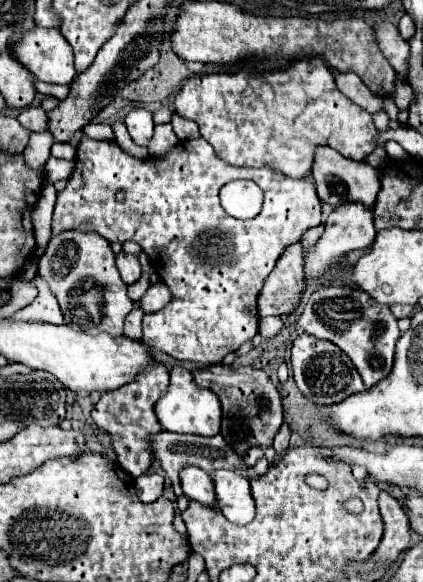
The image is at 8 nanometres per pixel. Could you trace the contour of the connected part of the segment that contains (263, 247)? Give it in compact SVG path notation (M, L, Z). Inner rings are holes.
M83 135L79 145L76 149L75 157L75 171L73 175L69 177L67 181L67 187L57 195L57 203L55 203L55 211L53 211L53 223L51 223L51 229L53 229L53 235L57 233L63 233L63 231L71 231L71 229L77 229L77 231L95 231L99 233L101 237L105 237L107 241L135 241L141 245L141 249L147 253L153 269L157 271L159 279L169 287L171 291L171 301L183 301L183 303L171 303L167 307L163 307L161 311L157 313L145 314L143 316L143 343L147 347L153 347L155 351L163 351L179 361L193 361L193 363L221 363L223 357L235 349L239 349L245 341L251 341L257 333L259 333L259 313L257 313L257 297L265 285L265 279L267 275L271 273L271 269L275 267L275 261L281 257L283 249L287 249L287 245L293 245L297 241L303 239L305 231L311 229L311 227L317 227L321 223L321 201L317 201L317 191L315 191L315 185L313 181L307 177L307 179L291 179L291 177L285 177L283 173L275 171L275 169L269 169L269 167L261 167L261 169L247 169L247 167L233 167L233 165L227 165L223 159L219 159L215 155L215 151L211 149L211 145L199 137L199 139L191 139L191 141L181 141L179 145L175 145L175 149L171 149L169 153L165 153L163 157L147 157L147 161L139 161L131 155L127 155L123 149L119 149L119 145L115 141L99 140L87 137ZM233 179L253 179L261 189L265 189L265 205L261 209L261 213L255 217L255 219L249 219L249 221L241 221L241 219L235 219L231 215L227 215L223 209L221 209L221 203L219 203L219 189L227 183L227 181L233 181ZM117 191L123 191L125 193L125 199L123 203L119 203L115 199L115 193Z

